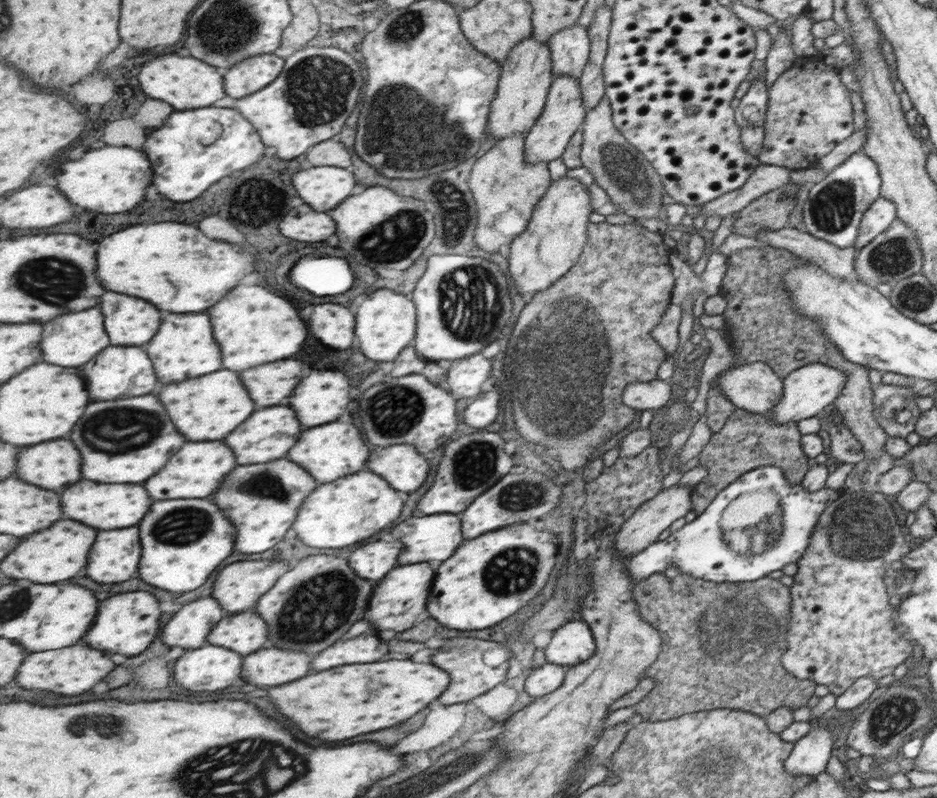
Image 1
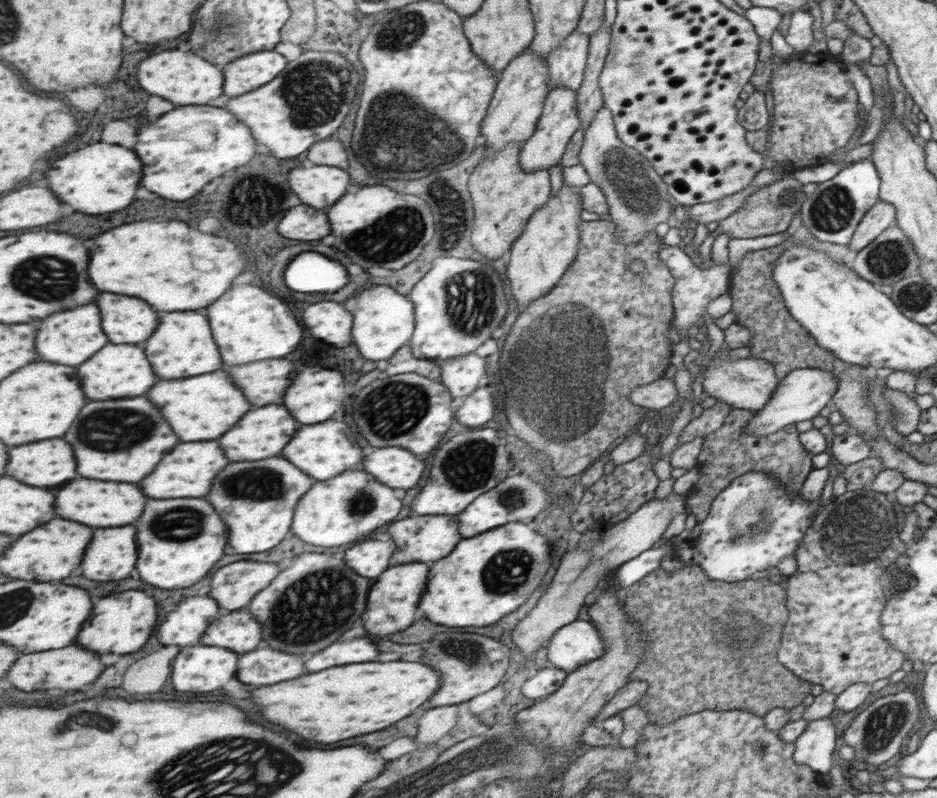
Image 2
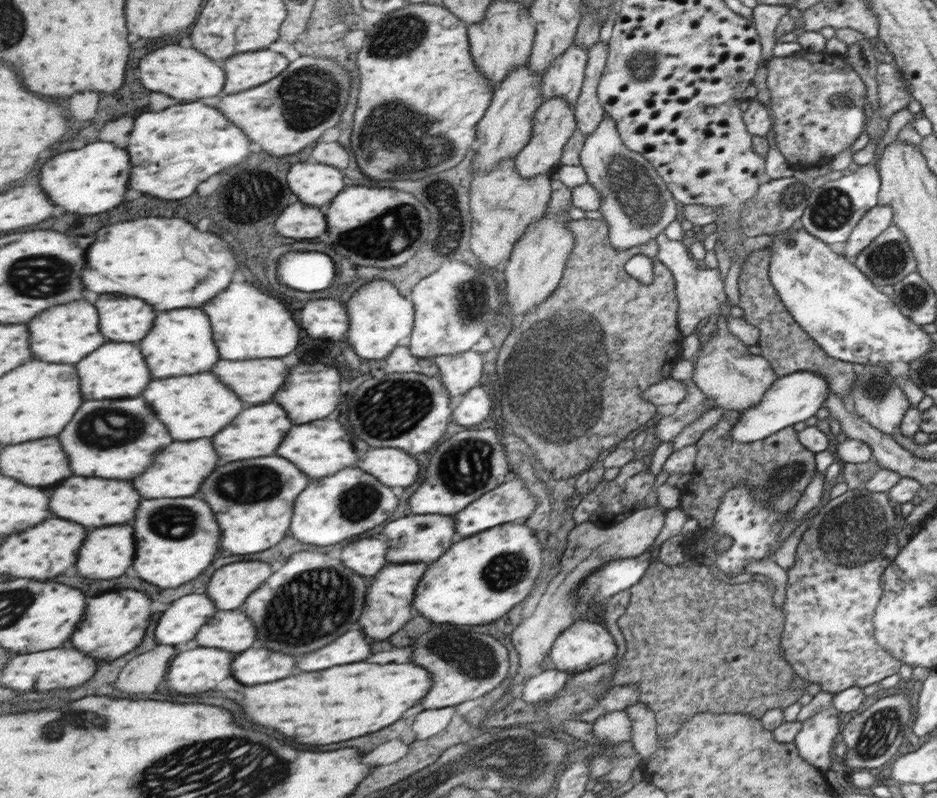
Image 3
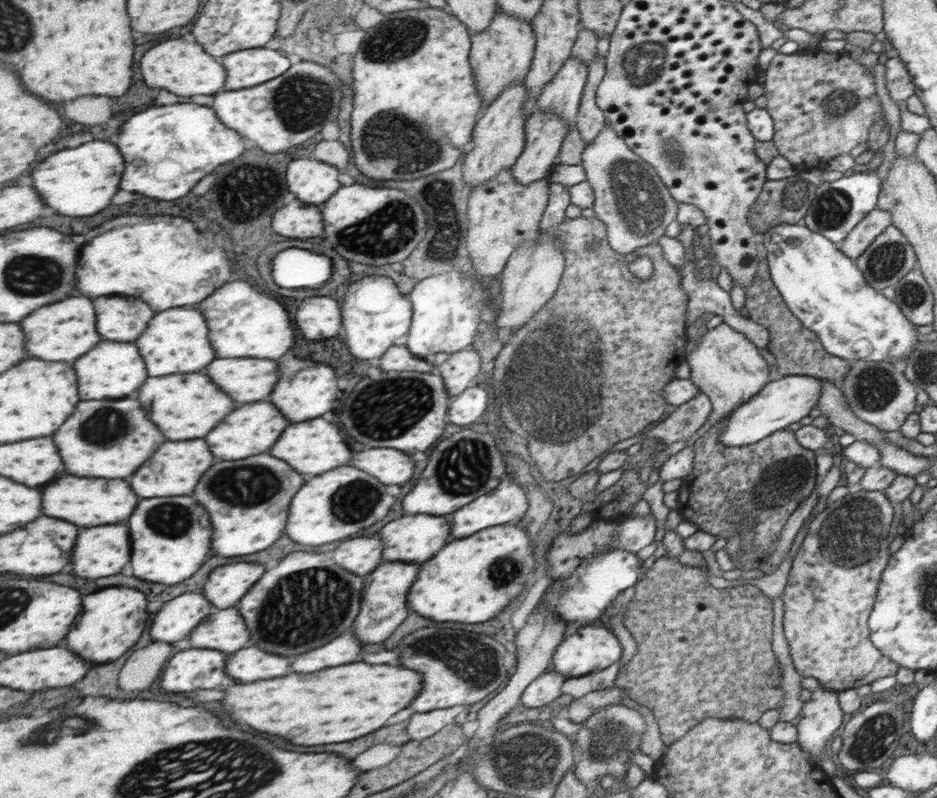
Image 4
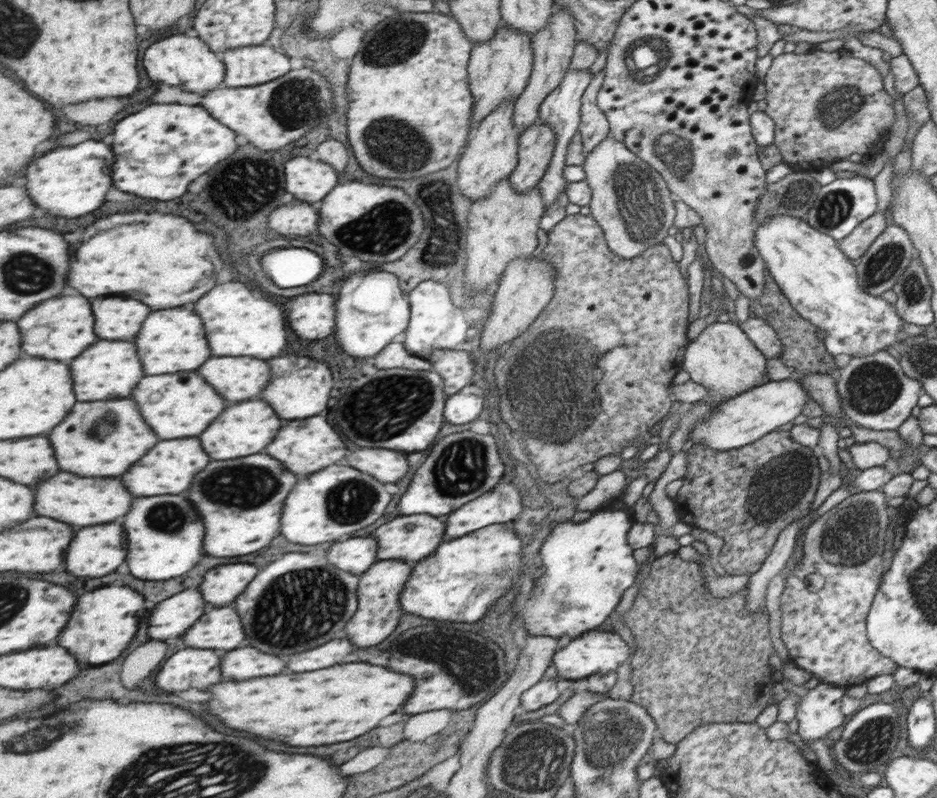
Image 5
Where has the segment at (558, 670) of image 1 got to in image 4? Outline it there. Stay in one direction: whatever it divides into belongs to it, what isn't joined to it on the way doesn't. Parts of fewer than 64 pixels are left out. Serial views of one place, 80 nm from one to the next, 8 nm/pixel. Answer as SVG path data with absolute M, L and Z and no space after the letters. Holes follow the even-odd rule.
M556 670L539 676L523 693L521 704L535 711L539 706L557 700L563 694L563 682L567 679L567 676Z

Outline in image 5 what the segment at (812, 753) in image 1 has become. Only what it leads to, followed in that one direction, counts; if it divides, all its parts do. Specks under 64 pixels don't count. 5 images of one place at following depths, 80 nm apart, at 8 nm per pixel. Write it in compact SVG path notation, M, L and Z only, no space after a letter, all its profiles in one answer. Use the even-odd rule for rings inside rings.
M818 683L799 697L796 707L796 733L802 740L819 740L843 722L840 700L844 689L826 683Z

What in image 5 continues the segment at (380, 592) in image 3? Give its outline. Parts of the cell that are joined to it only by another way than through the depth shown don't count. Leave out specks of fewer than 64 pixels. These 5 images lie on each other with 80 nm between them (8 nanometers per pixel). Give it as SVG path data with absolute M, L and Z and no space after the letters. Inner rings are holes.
M402 560L378 561L369 574L361 576L361 606L359 612L355 614L353 622L349 622L349 638L353 644L361 648L369 648L375 644L381 644L387 640L393 630L397 628L397 620L401 622L403 618L403 608L401 608L401 594L404 592L409 578L411 578L413 568L405 564Z

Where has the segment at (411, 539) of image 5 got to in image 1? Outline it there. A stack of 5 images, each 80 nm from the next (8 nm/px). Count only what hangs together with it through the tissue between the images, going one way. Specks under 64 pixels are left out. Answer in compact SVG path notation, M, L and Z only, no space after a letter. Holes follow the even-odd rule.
M433 514L423 518L409 518L407 522L393 528L395 536L405 542L405 554L401 554L401 566L419 564L419 562L433 562L433 560L449 560L457 548L463 544L461 532L461 518L457 514Z

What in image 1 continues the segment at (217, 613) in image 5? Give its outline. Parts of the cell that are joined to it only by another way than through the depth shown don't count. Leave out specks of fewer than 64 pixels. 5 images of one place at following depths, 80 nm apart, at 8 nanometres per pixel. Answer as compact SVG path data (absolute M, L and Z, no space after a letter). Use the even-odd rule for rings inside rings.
M255 612L227 616L213 630L213 638L209 644L225 646L237 650L239 654L253 654L265 646L269 640L269 624Z

